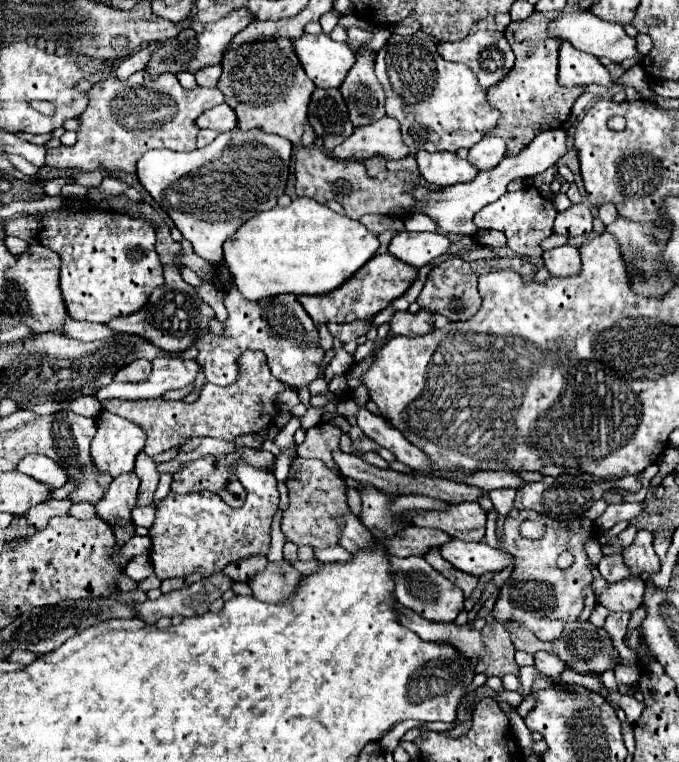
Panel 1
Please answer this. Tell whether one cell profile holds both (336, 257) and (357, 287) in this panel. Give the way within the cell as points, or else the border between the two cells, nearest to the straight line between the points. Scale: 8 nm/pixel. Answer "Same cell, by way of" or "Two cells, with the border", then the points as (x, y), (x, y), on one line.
Two cells, with the border (299, 297), (303, 295), (323, 296), (334, 292), (336, 288), (341, 288), (342, 284), (346, 283), (346, 280), (352, 279), (352, 276), (376, 255)

